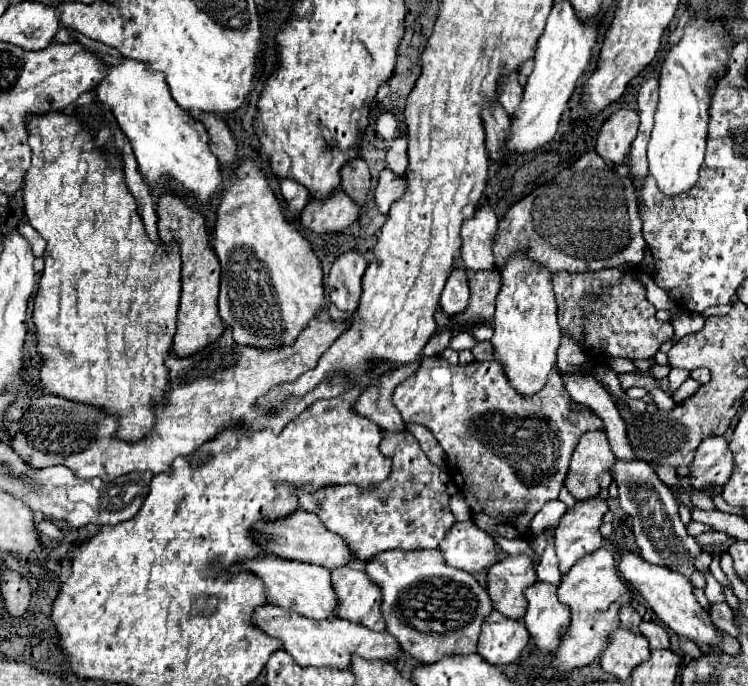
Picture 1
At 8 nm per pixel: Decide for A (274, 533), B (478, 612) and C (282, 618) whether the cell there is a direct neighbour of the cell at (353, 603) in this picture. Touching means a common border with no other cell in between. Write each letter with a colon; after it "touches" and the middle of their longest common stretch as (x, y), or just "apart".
A: touches (339, 566)
B: touches (381, 598)
C: touches (360, 624)

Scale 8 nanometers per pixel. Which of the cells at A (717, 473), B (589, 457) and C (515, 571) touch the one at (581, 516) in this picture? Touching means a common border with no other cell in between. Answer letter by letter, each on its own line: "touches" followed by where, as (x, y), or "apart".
A: apart
B: touches (590, 497)
C: apart

